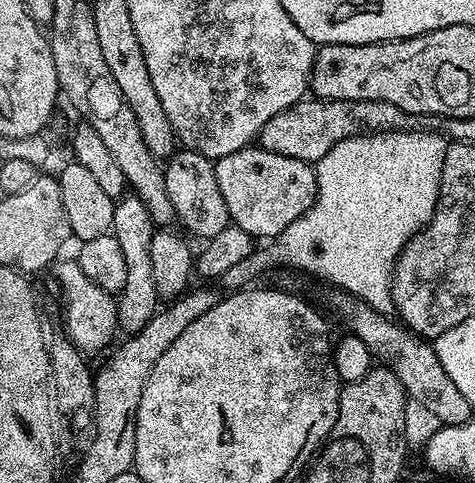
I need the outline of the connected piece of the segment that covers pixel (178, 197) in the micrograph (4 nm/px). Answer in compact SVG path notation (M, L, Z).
M179 148L166 159L163 175L165 192L175 209L178 225L188 235L196 234L200 240L206 240L217 236L217 232L229 225L231 217L225 208L225 200L221 197L221 188L217 188L215 162L212 159L195 150Z

